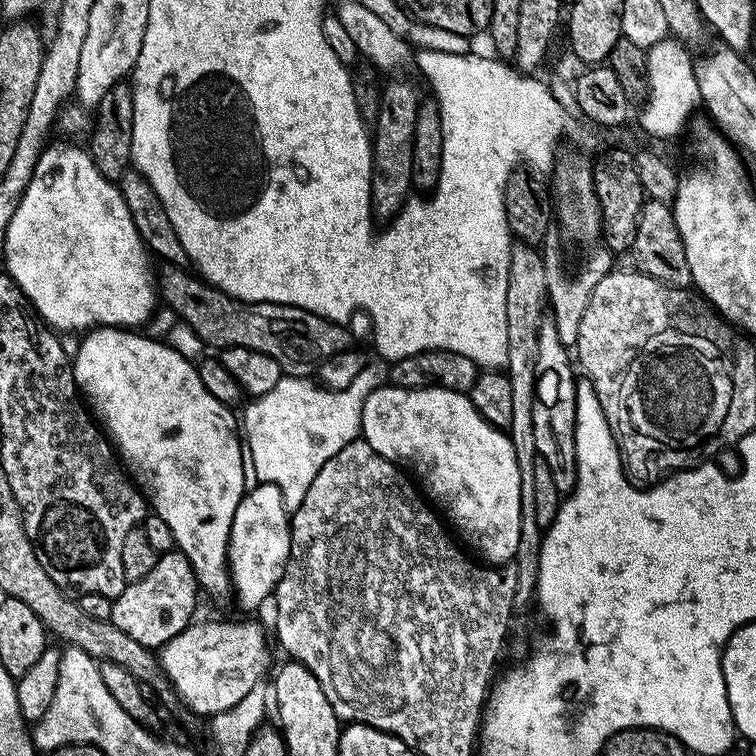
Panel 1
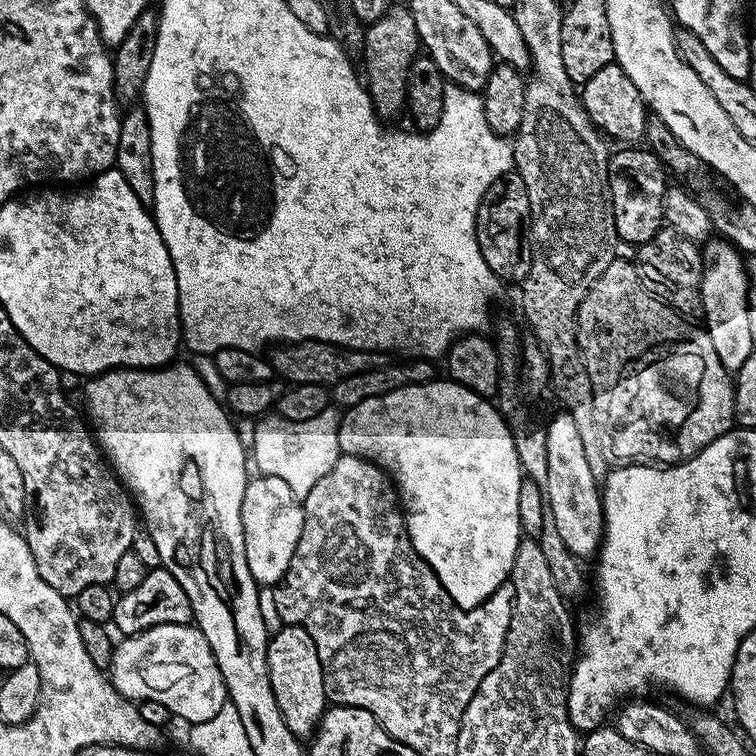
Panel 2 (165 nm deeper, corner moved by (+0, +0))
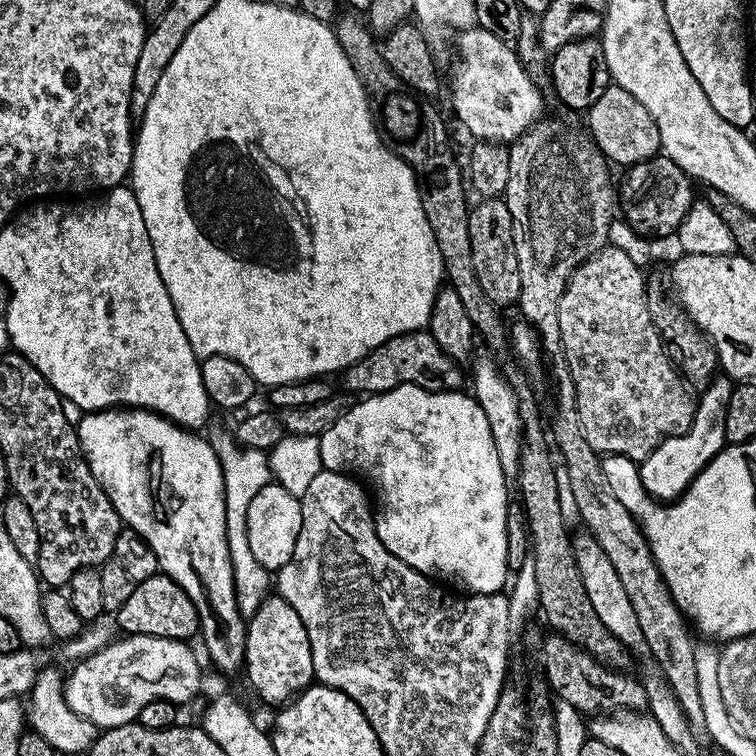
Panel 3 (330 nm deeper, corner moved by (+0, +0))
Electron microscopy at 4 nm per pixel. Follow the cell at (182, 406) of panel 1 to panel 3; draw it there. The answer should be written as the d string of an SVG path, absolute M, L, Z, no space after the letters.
M117 406L115 408L105 408L94 412L84 412L81 420L75 421L76 433L80 439L80 449L84 451L86 462L90 466L90 470L94 474L94 478L102 486L102 490L110 498L110 502L114 506L114 510L118 510L121 521L127 527L137 532L142 539L150 546L150 550L154 550L154 554L160 563L160 572L165 576L169 576L178 586L182 586L182 590L186 590L186 594L190 598L190 602L194 602L194 606L198 610L198 618L200 619L200 632L204 636L204 648L208 651L208 656L217 664L215 666L221 673L228 672L239 673L244 667L244 634L246 631L246 620L240 611L242 605L236 599L236 586L234 570L232 569L230 546L227 545L227 528L226 528L226 502L224 501L224 478L223 468L220 465L219 458L216 456L214 449L209 441L195 431L189 430L187 427L176 424L168 417L160 415L159 412L151 411L147 408L132 408L129 406Z

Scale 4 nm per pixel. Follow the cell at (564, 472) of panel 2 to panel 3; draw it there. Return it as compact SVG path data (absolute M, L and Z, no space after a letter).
M580 530L580 533L572 536L572 549L574 562L578 562L578 574L582 574L582 586L586 586L586 594L590 594L590 603L598 613L602 626L606 626L606 630L610 630L610 634L614 634L614 638L618 638L618 642L623 644L633 657L645 656L645 660L640 664L639 675L646 690L647 709L650 715L656 719L658 726L662 726L666 738L670 738L675 748L682 749L686 754L692 754L696 748L697 733L686 718L678 698L674 698L674 690L670 690L662 670L656 665L656 659L649 654L646 638L642 638L642 629L638 627L638 617L634 615L634 606L630 603L626 590L622 590L622 582L610 558L606 556L606 550L602 550L602 546L587 530Z

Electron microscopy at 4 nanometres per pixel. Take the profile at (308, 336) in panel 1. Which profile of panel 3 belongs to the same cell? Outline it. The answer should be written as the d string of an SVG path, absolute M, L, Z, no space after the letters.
M426 330L403 332L367 352L360 360L356 360L349 368L343 369L343 391L348 394L375 394L389 392L403 384L413 384L422 390L431 392L455 392L463 389L466 372L461 365Z

